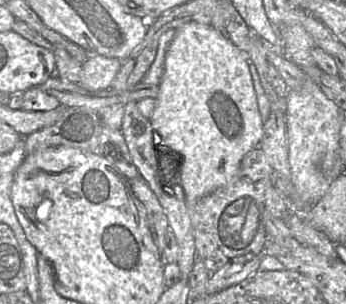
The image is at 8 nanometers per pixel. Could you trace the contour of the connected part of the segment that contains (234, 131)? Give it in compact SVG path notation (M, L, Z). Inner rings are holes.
M189 22L176 29L166 52L158 88L150 118L154 143L166 160L166 166L171 169L172 183L182 187L185 203L195 202L227 185L237 174L243 157L260 145L264 122L258 109L248 54L239 50L212 25Z

